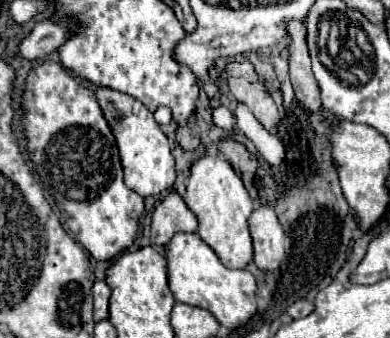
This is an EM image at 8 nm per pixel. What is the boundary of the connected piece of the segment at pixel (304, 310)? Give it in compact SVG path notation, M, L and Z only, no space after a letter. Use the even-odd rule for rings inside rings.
M302 298L302 300L296 300L292 306L288 306L286 314L292 316L292 318L304 318L304 316L308 316L312 310L314 310L314 304Z

